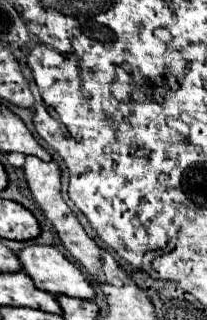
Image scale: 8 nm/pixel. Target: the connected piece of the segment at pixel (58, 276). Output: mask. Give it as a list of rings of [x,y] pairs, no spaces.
[[[31,245],[19,253],[25,273],[33,279],[35,287],[53,295],[69,295],[79,299],[95,299],[95,291],[81,269],[71,263],[53,245]]]

